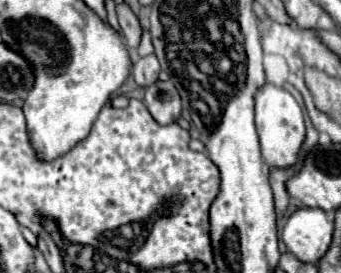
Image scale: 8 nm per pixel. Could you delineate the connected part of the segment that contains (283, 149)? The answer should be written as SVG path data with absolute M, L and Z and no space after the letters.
M265 83L255 93L255 127L261 141L261 155L267 167L289 167L297 161L297 153L305 139L303 111L295 97L273 83Z

